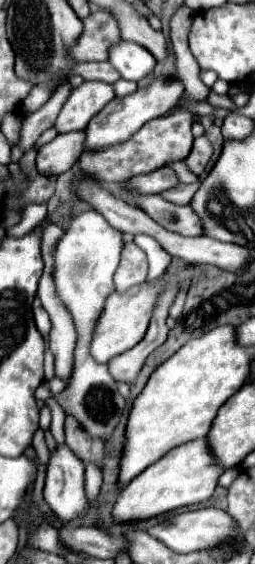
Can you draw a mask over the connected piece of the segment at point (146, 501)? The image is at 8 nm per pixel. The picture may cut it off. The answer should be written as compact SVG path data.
M197 439L181 447L175 447L165 457L161 457L157 463L149 465L127 487L123 487L123 491L119 493L113 505L113 521L115 523L145 521L145 519L163 515L179 507L207 501L213 495L213 489L217 487L217 479L221 473L223 469L217 467L211 459L207 439Z

